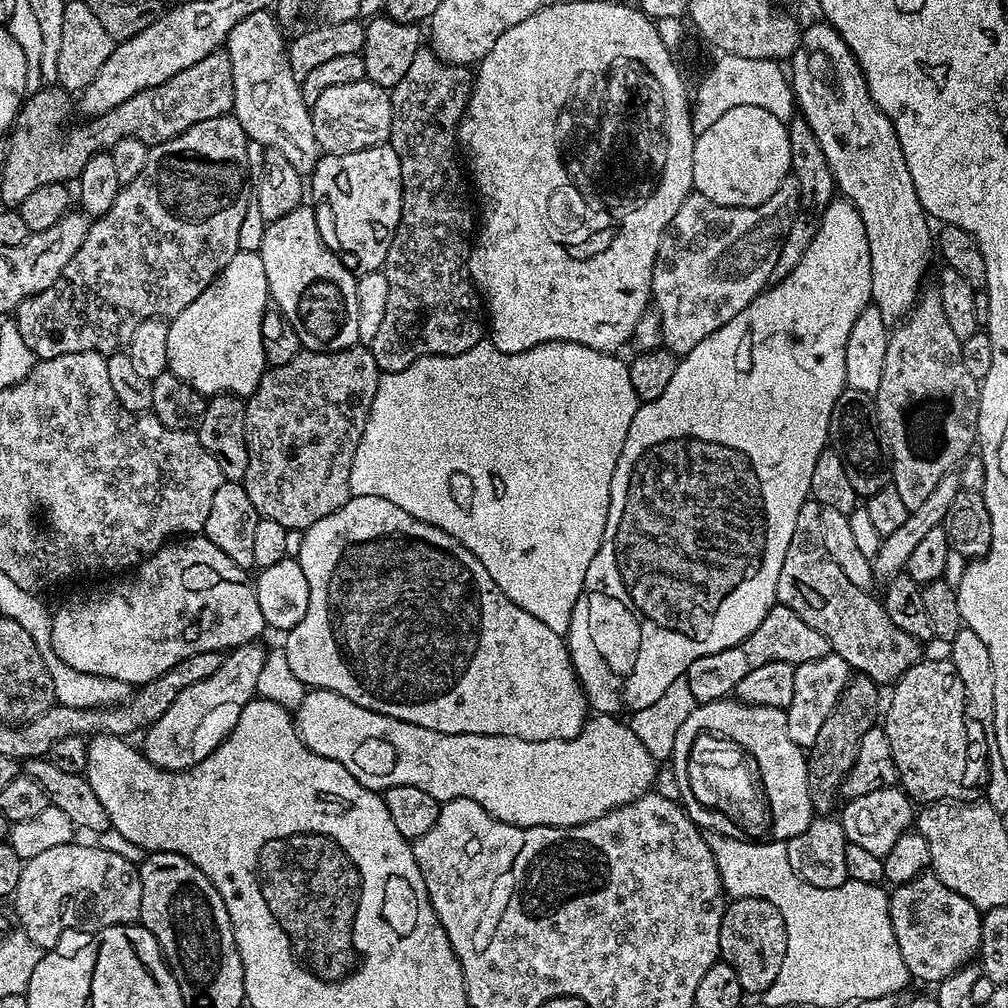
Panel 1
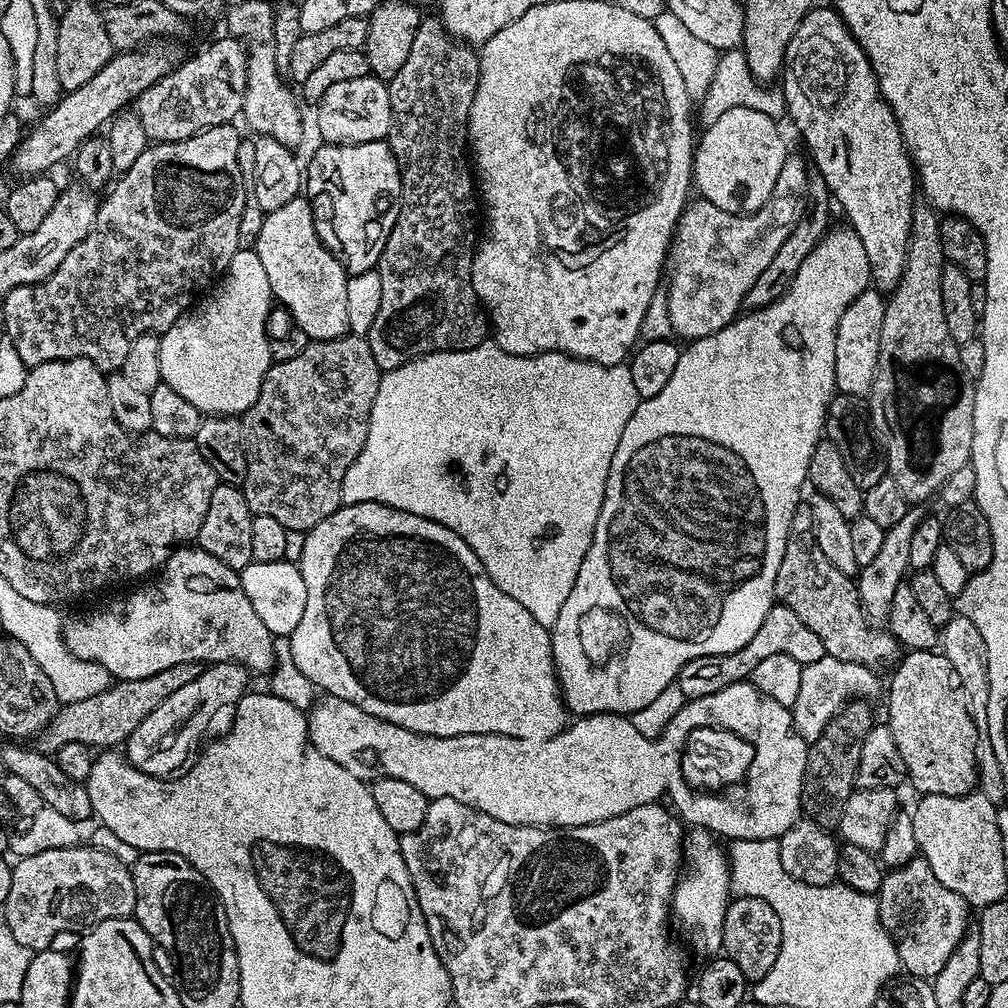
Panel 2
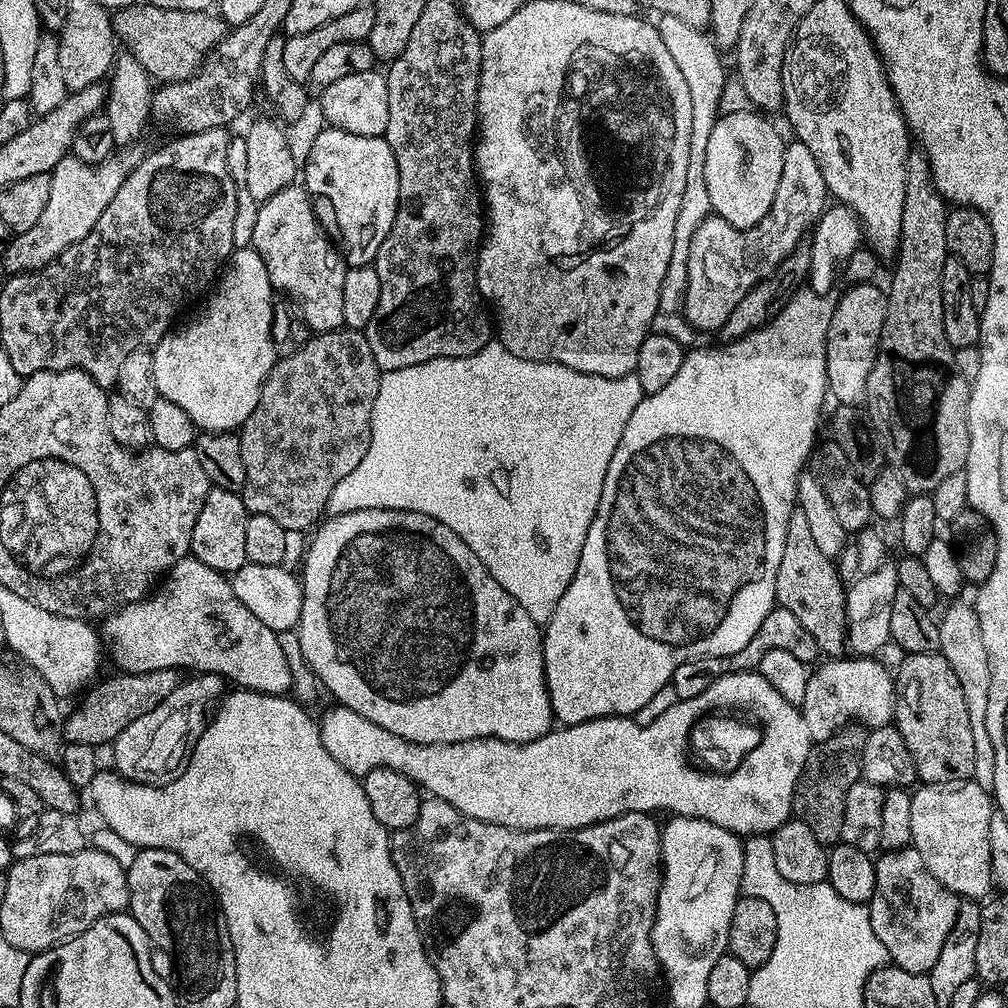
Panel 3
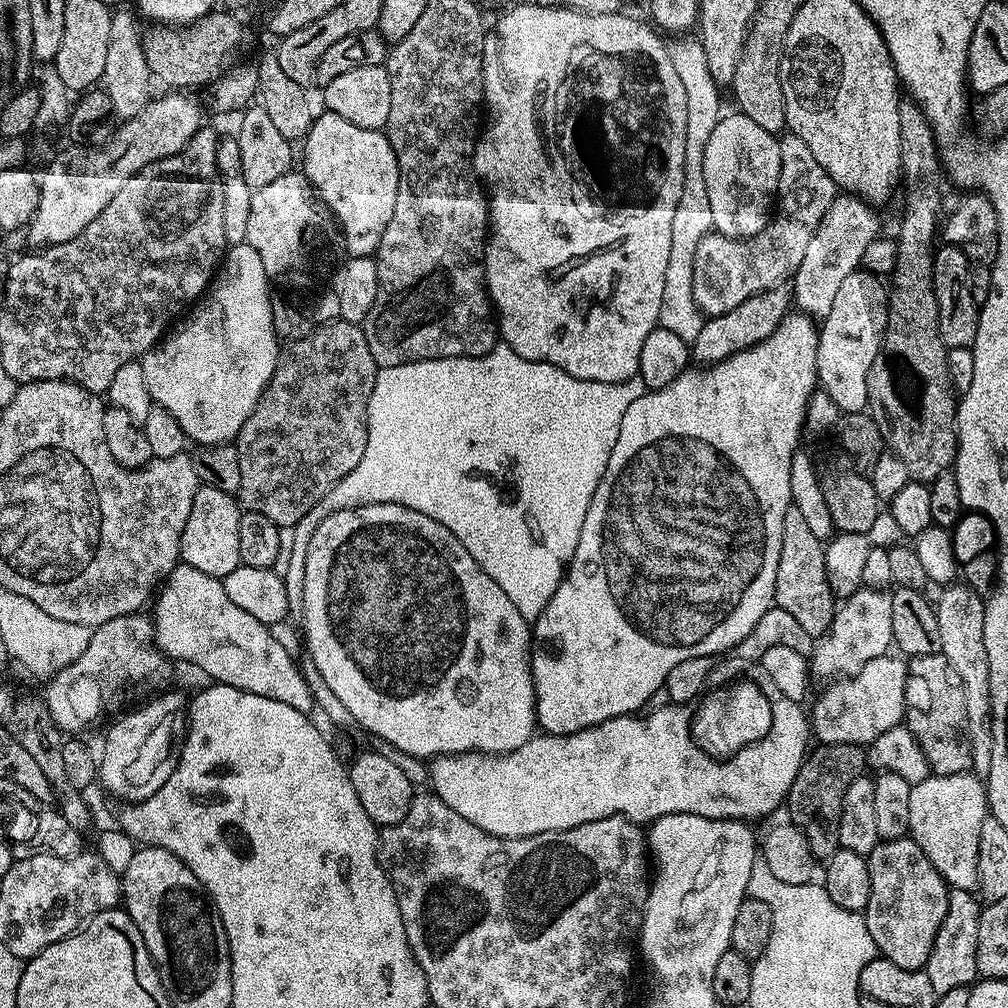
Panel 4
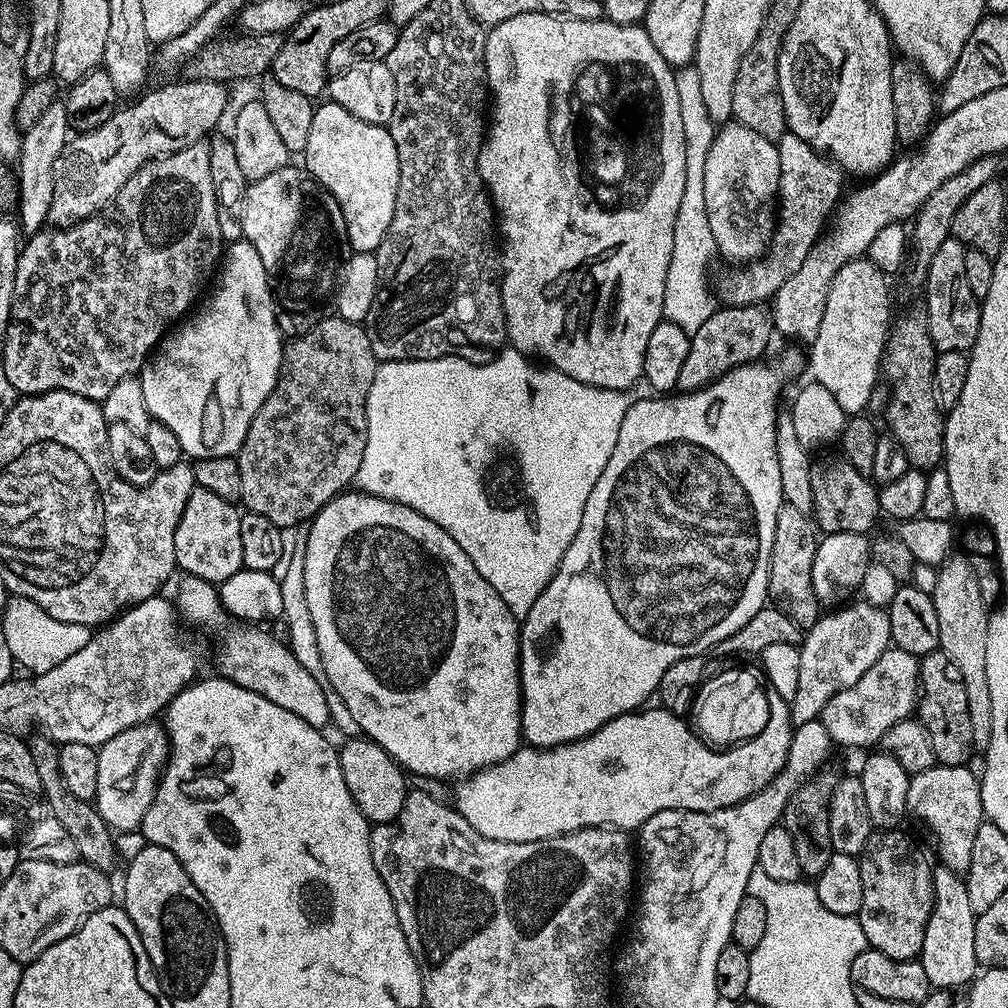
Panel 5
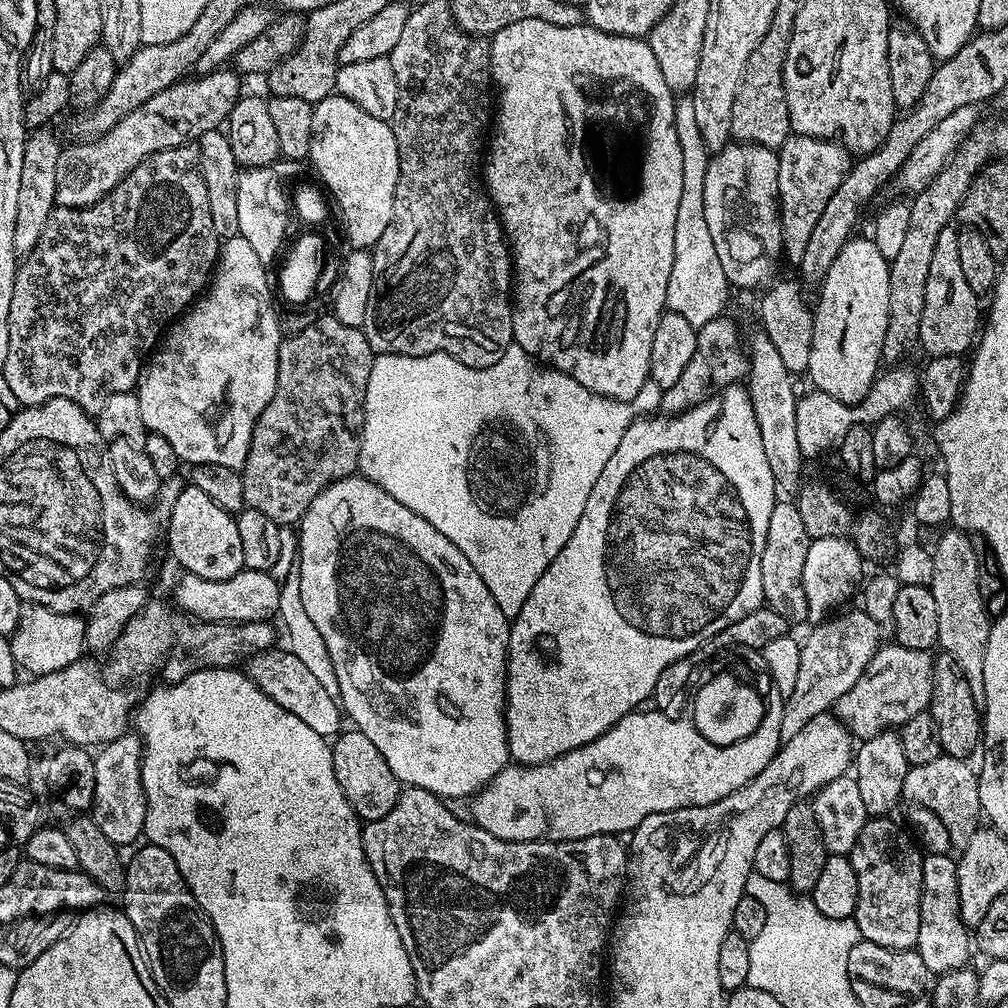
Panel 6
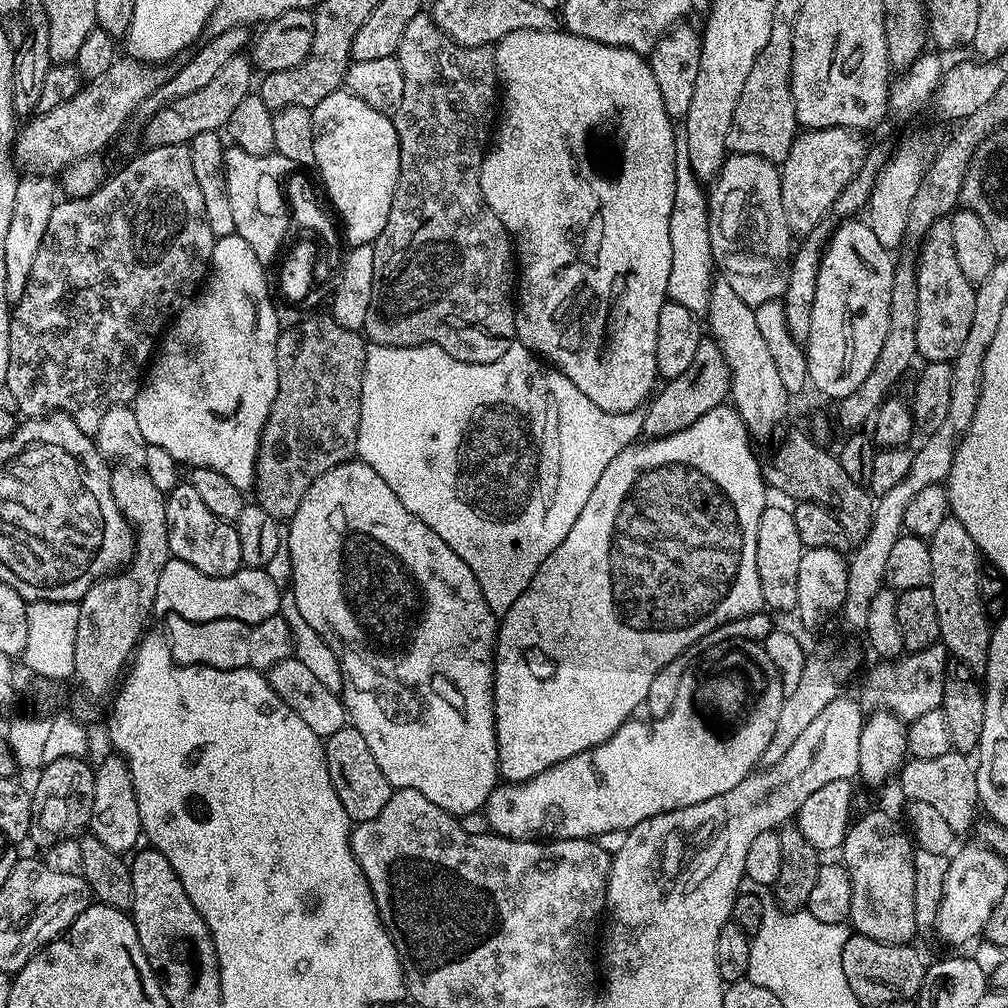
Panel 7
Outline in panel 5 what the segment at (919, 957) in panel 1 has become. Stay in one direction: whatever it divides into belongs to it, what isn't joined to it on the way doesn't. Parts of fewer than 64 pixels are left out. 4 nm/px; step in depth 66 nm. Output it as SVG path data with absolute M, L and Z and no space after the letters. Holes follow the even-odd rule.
M904 830L873 831L858 859L862 870L862 906L858 919L862 926L862 934L866 934L868 939L868 948L886 954L886 958L917 959L922 950L922 938L926 938L926 922L930 922L934 906L933 865L928 864L923 850L904 833Z

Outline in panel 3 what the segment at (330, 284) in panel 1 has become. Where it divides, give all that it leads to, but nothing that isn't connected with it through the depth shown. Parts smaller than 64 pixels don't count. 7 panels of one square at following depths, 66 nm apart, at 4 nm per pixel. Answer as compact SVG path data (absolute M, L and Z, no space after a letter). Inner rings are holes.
M299 183L291 184L288 188L278 190L274 198L263 201L252 220L250 231L252 234L251 247L266 262L266 274L270 278L273 289L277 293L296 301L300 312L306 318L308 327L313 333L332 332L335 328L345 327L343 320L343 280L346 265L341 253L330 241L324 237L320 224L316 221L316 212L312 209L313 197L307 188Z

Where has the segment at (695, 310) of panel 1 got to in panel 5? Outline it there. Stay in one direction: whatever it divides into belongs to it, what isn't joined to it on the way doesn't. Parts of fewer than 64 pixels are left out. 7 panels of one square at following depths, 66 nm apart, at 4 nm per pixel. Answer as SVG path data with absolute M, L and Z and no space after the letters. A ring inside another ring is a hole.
M785 131L776 141L776 149L780 163L780 190L772 242L759 260L743 270L732 266L729 272L722 273L717 280L715 277L715 295L728 306L771 301L779 287L798 270L811 248L820 240L834 209L842 200L840 191L844 188L846 176L840 165L815 152L809 144L802 142L802 138L789 131Z

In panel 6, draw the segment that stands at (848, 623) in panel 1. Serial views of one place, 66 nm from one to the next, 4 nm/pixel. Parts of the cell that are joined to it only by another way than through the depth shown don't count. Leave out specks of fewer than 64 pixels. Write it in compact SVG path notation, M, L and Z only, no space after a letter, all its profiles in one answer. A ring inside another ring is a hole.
M777 502L770 514L768 537L762 550L762 590L767 608L774 610L774 614L782 614L782 618L790 622L804 622L808 619L802 570L809 543L810 537L806 534L799 507L795 503Z

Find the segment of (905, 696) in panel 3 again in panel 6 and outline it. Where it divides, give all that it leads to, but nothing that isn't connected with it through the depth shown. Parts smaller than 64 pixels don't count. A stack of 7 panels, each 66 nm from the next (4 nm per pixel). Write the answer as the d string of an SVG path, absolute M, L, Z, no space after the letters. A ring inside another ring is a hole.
M941 651L932 661L932 703L930 711L934 726L938 730L938 742L941 753L959 760L968 760L975 748L982 744L982 708L970 694L970 682L962 674L962 666L950 658L950 654Z

